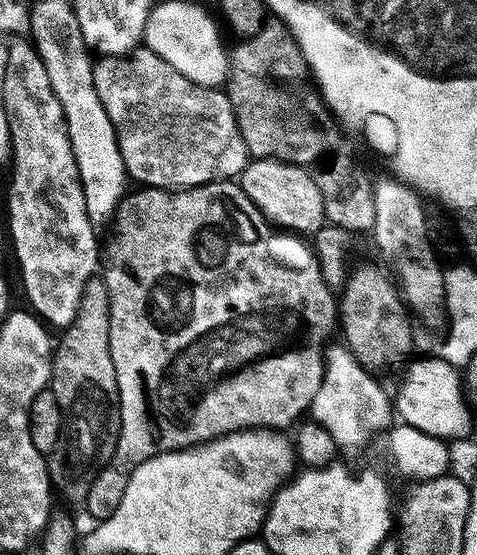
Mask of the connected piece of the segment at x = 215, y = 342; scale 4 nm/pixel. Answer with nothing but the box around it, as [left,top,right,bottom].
[86,180,341,523]

